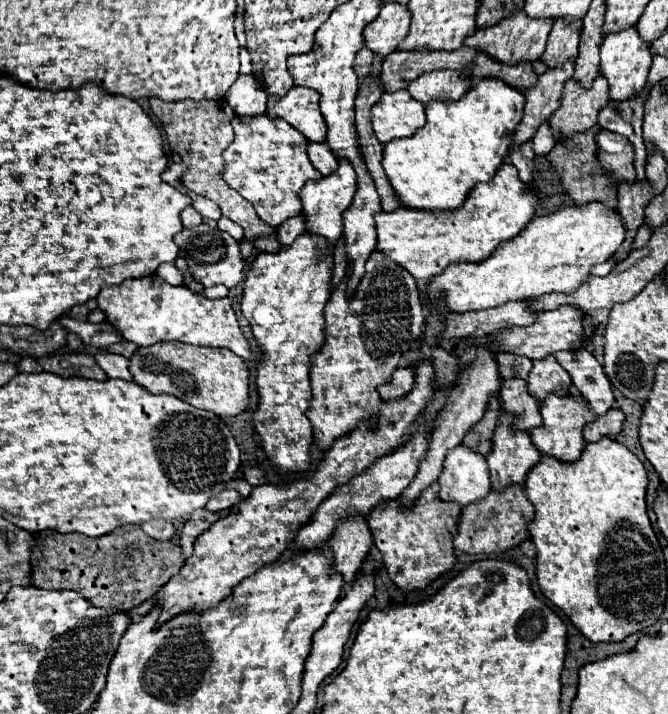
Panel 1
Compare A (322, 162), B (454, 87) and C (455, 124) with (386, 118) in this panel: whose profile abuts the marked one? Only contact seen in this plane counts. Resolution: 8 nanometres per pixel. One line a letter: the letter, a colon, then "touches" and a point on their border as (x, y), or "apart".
A: apart
B: touches (413, 97)
C: touches (415, 132)

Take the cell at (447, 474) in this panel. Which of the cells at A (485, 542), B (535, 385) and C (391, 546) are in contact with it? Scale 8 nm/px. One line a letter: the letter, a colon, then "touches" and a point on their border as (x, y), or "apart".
A: touches (477, 500)
B: apart
C: touches (445, 500)

